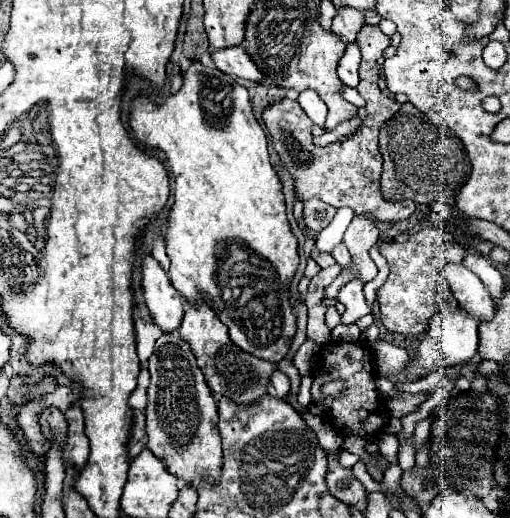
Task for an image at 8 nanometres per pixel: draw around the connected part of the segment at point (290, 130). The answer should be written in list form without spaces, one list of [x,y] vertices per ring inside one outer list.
[[[365,25],[359,33],[359,49],[361,49],[361,83],[359,83],[359,93],[367,101],[367,119],[365,127],[361,127],[359,133],[355,133],[351,139],[345,143],[331,143],[325,149],[319,149],[313,145],[313,135],[311,135],[311,119],[305,115],[305,111],[299,107],[297,101],[283,99],[281,103],[269,105],[263,113],[265,127],[269,129],[273,137],[273,147],[279,153],[281,161],[289,169],[289,173],[295,177],[295,191],[301,197],[301,201],[319,197],[321,201],[329,203],[331,207],[349,207],[355,213],[369,215],[377,221],[403,221],[413,213],[415,203],[409,199],[389,203],[381,195],[379,187],[379,177],[381,177],[381,163],[383,157],[379,153],[379,129],[385,121],[389,121],[399,109],[401,103],[395,101],[393,97],[383,95],[383,91],[377,85],[379,79],[379,57],[383,51],[389,47],[391,39],[381,33],[379,27]]]

